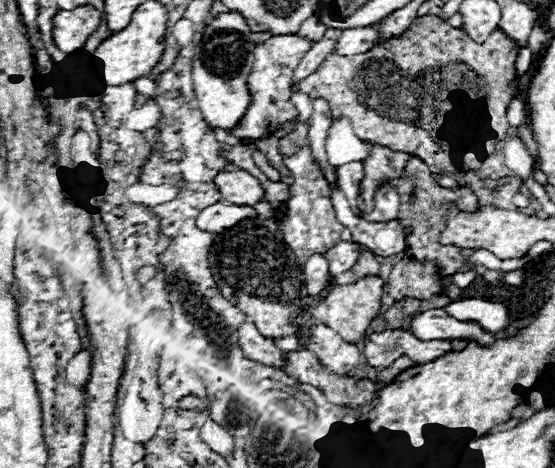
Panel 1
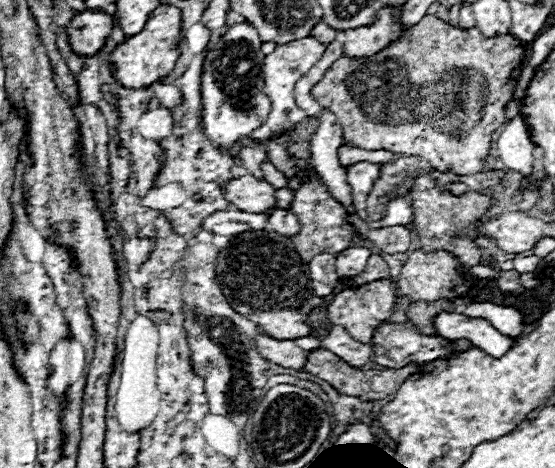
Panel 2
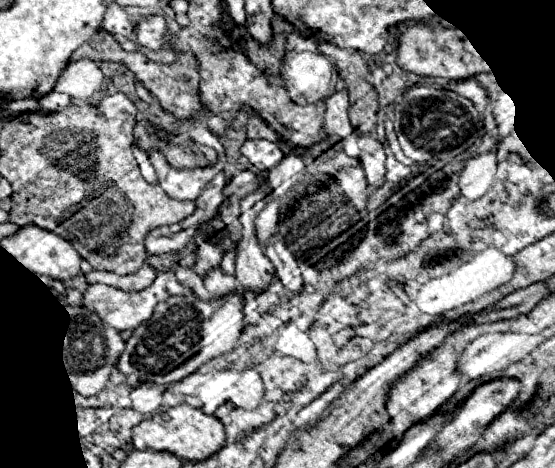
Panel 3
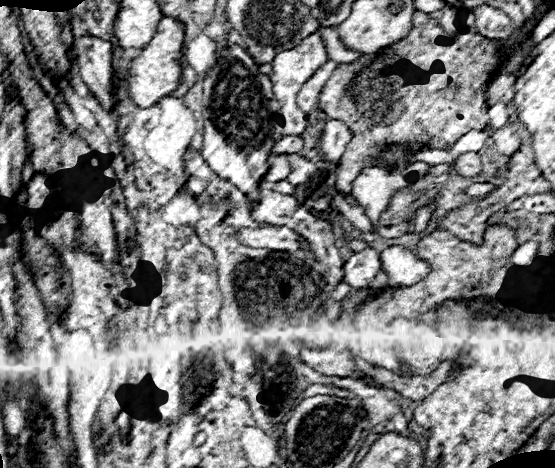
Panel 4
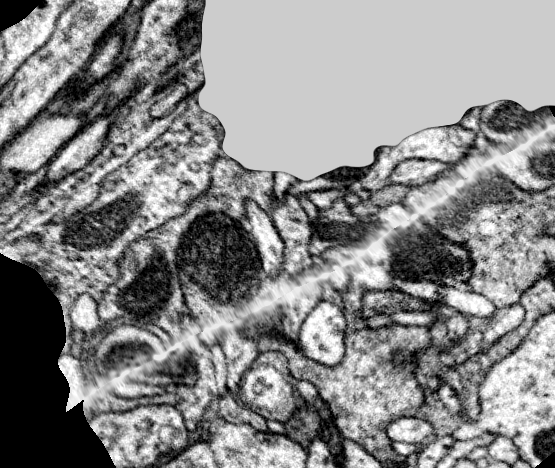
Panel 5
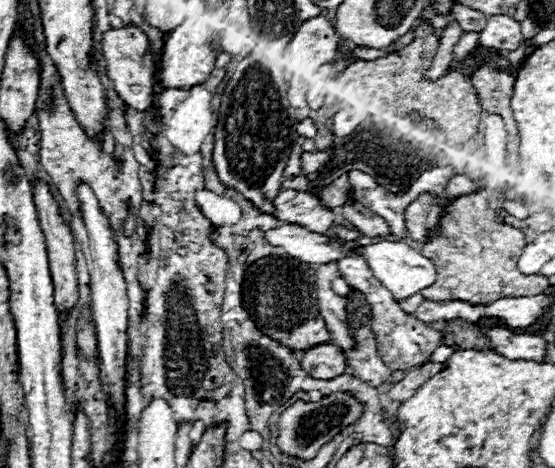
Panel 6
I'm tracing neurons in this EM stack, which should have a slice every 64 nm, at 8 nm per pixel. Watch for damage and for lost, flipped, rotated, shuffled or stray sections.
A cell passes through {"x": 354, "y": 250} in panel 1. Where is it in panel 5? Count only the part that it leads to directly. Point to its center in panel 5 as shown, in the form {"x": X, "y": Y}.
{"x": 295, "y": 300}

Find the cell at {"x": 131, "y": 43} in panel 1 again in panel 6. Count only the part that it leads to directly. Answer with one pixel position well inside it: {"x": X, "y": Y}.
{"x": 190, "y": 55}

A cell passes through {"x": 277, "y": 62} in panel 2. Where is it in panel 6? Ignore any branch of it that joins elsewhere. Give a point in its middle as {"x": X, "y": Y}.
{"x": 317, "y": 42}

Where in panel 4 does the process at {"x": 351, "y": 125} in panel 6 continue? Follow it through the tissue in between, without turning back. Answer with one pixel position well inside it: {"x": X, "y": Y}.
{"x": 336, "y": 136}

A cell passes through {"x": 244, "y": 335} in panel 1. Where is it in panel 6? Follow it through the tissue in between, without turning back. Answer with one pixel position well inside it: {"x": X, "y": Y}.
{"x": 324, "y": 362}

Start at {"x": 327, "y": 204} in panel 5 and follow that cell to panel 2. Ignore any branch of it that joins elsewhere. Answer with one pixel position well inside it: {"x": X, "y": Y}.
{"x": 252, "y": 158}

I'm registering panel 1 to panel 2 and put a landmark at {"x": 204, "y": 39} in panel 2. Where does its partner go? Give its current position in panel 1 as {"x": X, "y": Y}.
{"x": 194, "y": 33}

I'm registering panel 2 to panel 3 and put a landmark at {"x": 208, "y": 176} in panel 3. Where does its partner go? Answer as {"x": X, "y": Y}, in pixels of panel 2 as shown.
{"x": 363, "y": 204}

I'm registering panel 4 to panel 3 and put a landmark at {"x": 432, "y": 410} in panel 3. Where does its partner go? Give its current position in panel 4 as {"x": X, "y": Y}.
{"x": 55, "y": 302}

